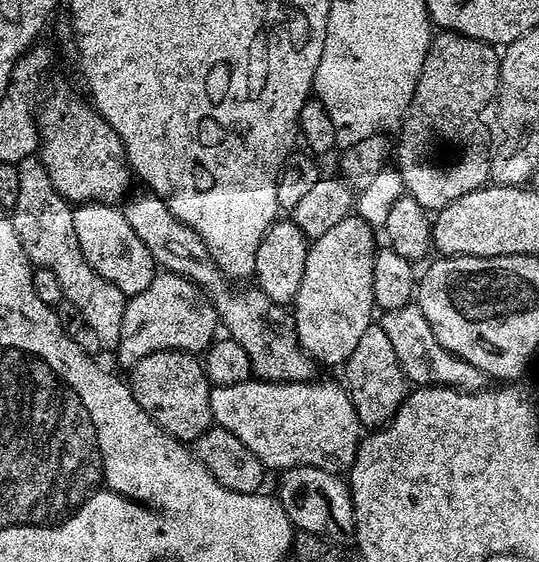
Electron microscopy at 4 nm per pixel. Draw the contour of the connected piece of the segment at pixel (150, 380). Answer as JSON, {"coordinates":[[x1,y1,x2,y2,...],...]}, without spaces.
{"coordinates":[[156,351,131,368,130,386,138,405,168,435,185,445,195,444,196,438,213,426,210,409,212,387,204,373,204,364,187,351]]}

